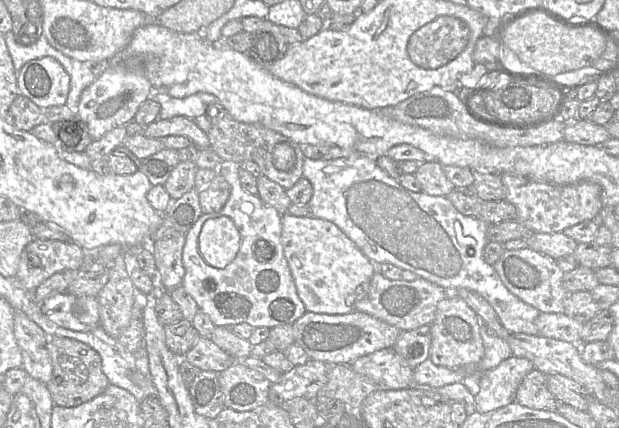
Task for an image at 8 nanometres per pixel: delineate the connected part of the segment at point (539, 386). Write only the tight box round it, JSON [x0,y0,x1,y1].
[515,369,559,412]

